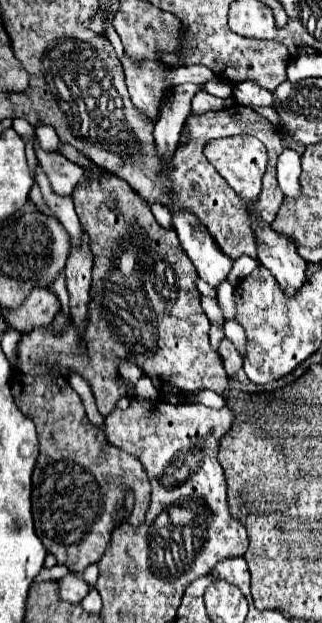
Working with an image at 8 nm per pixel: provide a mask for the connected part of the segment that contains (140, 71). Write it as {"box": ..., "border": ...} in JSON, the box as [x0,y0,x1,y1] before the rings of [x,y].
{"box":[123,55,215,125],"border":[[[127,55],[123,57],[123,69],[125,69],[125,77],[127,77],[127,87],[129,87],[129,95],[131,101],[135,105],[135,109],[139,113],[143,113],[153,125],[159,119],[159,107],[161,107],[161,97],[163,97],[163,85],[179,85],[185,79],[191,79],[191,83],[207,83],[215,79],[215,73],[211,69],[207,69],[205,65],[189,65],[189,67],[177,67],[177,69],[163,69],[161,65],[155,65],[155,61],[143,61],[143,63],[135,63],[131,61]]]}

